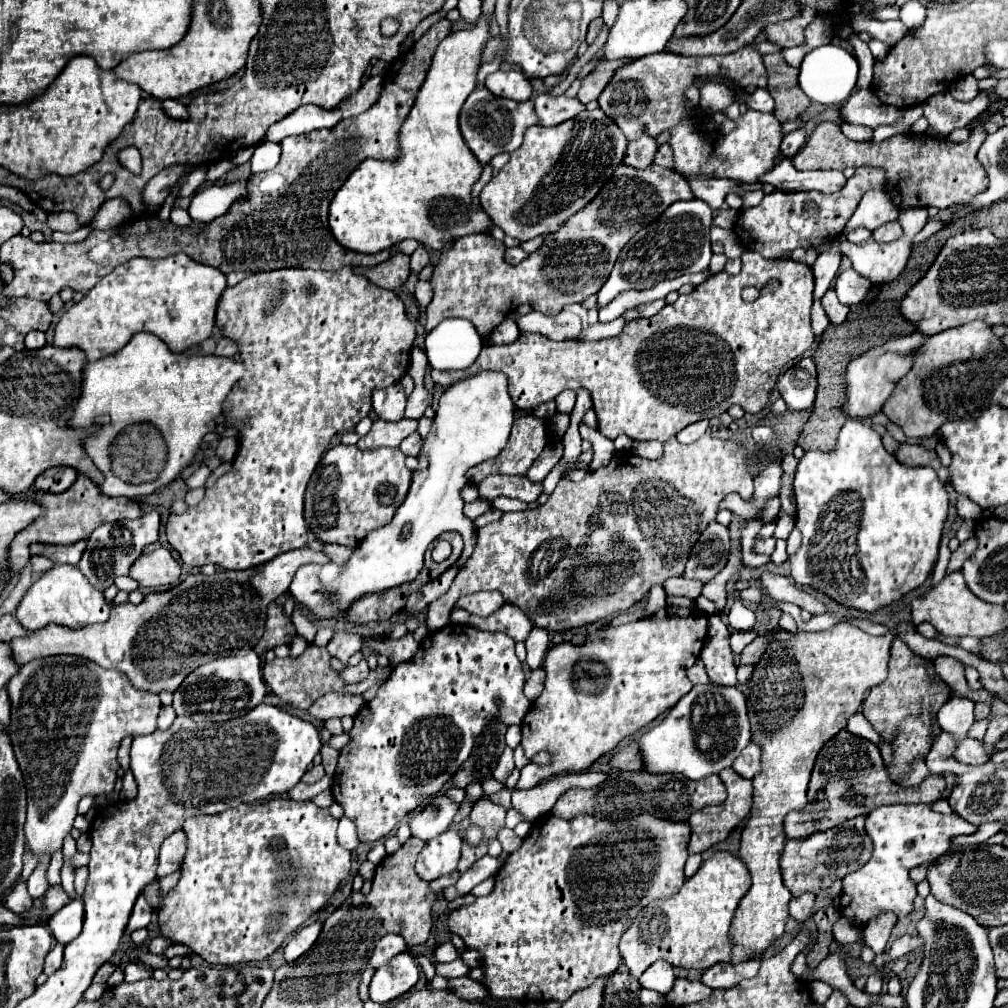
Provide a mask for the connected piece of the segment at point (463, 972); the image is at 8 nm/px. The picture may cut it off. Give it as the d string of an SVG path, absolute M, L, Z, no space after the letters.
M456 959L453 962L446 963L446 965L436 963L436 973L438 973L438 975L444 975L444 977L448 977L448 979L464 977L470 973L470 967L464 964L461 959Z

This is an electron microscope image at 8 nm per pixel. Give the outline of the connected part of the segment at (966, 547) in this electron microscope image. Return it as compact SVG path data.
M974 537L968 539L968 541L964 541L964 543L960 543L960 547L958 547L958 549L952 553L952 557L950 557L950 563L948 563L946 573L952 573L952 571L962 569L962 563L964 563L974 551L976 551L976 539L974 539Z

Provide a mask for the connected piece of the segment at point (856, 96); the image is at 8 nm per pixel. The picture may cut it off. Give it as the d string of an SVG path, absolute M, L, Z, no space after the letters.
M860 89L850 95L850 99L840 105L838 109L840 119L844 123L856 123L856 125L866 125L866 127L880 127L880 125L890 125L902 119L902 109L884 105L874 91L870 89Z

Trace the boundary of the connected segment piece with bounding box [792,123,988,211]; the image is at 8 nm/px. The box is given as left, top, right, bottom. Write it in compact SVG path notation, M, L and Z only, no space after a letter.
M820 123L814 133L810 135L810 139L806 141L806 145L800 149L798 155L792 157L792 165L800 171L814 171L814 169L838 169L844 171L846 167L880 167L886 173L885 191L889 194L896 209L912 209L912 207L938 207L938 209L948 209L952 205L958 203L968 203L974 195L982 193L988 189L988 175L984 171L984 167L980 165L980 161L976 159L976 153L980 149L980 145L986 139L986 131L982 125L974 125L970 131L970 137L962 143L952 143L948 139L938 139L932 137L928 133L922 135L896 135L890 137L886 141L864 141L864 143L856 143L852 139L848 139L842 131L840 125L836 123Z

